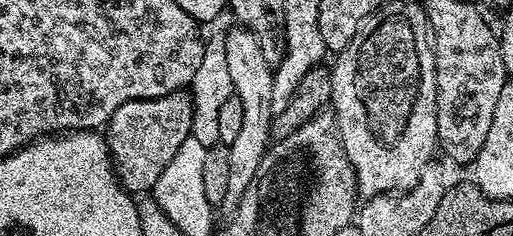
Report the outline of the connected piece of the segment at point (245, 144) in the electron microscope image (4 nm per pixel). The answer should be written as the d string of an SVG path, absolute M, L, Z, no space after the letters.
M234 26L230 33L225 33L224 55L228 62L228 78L232 78L234 87L233 99L244 106L240 134L236 134L235 140L228 146L228 194L224 194L221 203L223 209L233 210L238 207L240 198L244 198L244 190L252 186L252 178L256 178L256 170L260 170L260 162L272 143L272 125L276 115L272 110L274 68L268 58L264 58L264 50L260 50L256 34L241 26Z

